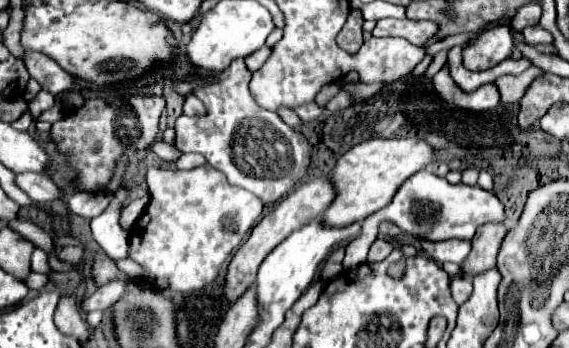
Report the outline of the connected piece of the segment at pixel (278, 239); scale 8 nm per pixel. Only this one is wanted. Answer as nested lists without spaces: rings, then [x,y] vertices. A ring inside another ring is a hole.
[[[327,176],[323,178],[315,178],[315,180],[309,180],[305,184],[301,184],[297,190],[293,190],[283,202],[279,202],[275,206],[275,210],[265,216],[249,234],[247,242],[237,250],[237,254],[233,256],[233,260],[229,262],[227,266],[227,276],[225,276],[225,288],[223,288],[223,294],[227,298],[229,304],[233,304],[239,296],[245,294],[245,290],[249,286],[255,284],[255,276],[257,276],[257,268],[259,264],[265,260],[265,256],[277,246],[281,244],[291,232],[303,228],[305,224],[313,222],[315,218],[319,218],[331,204],[331,198],[335,196],[335,190],[333,190],[333,184],[327,180]]]

